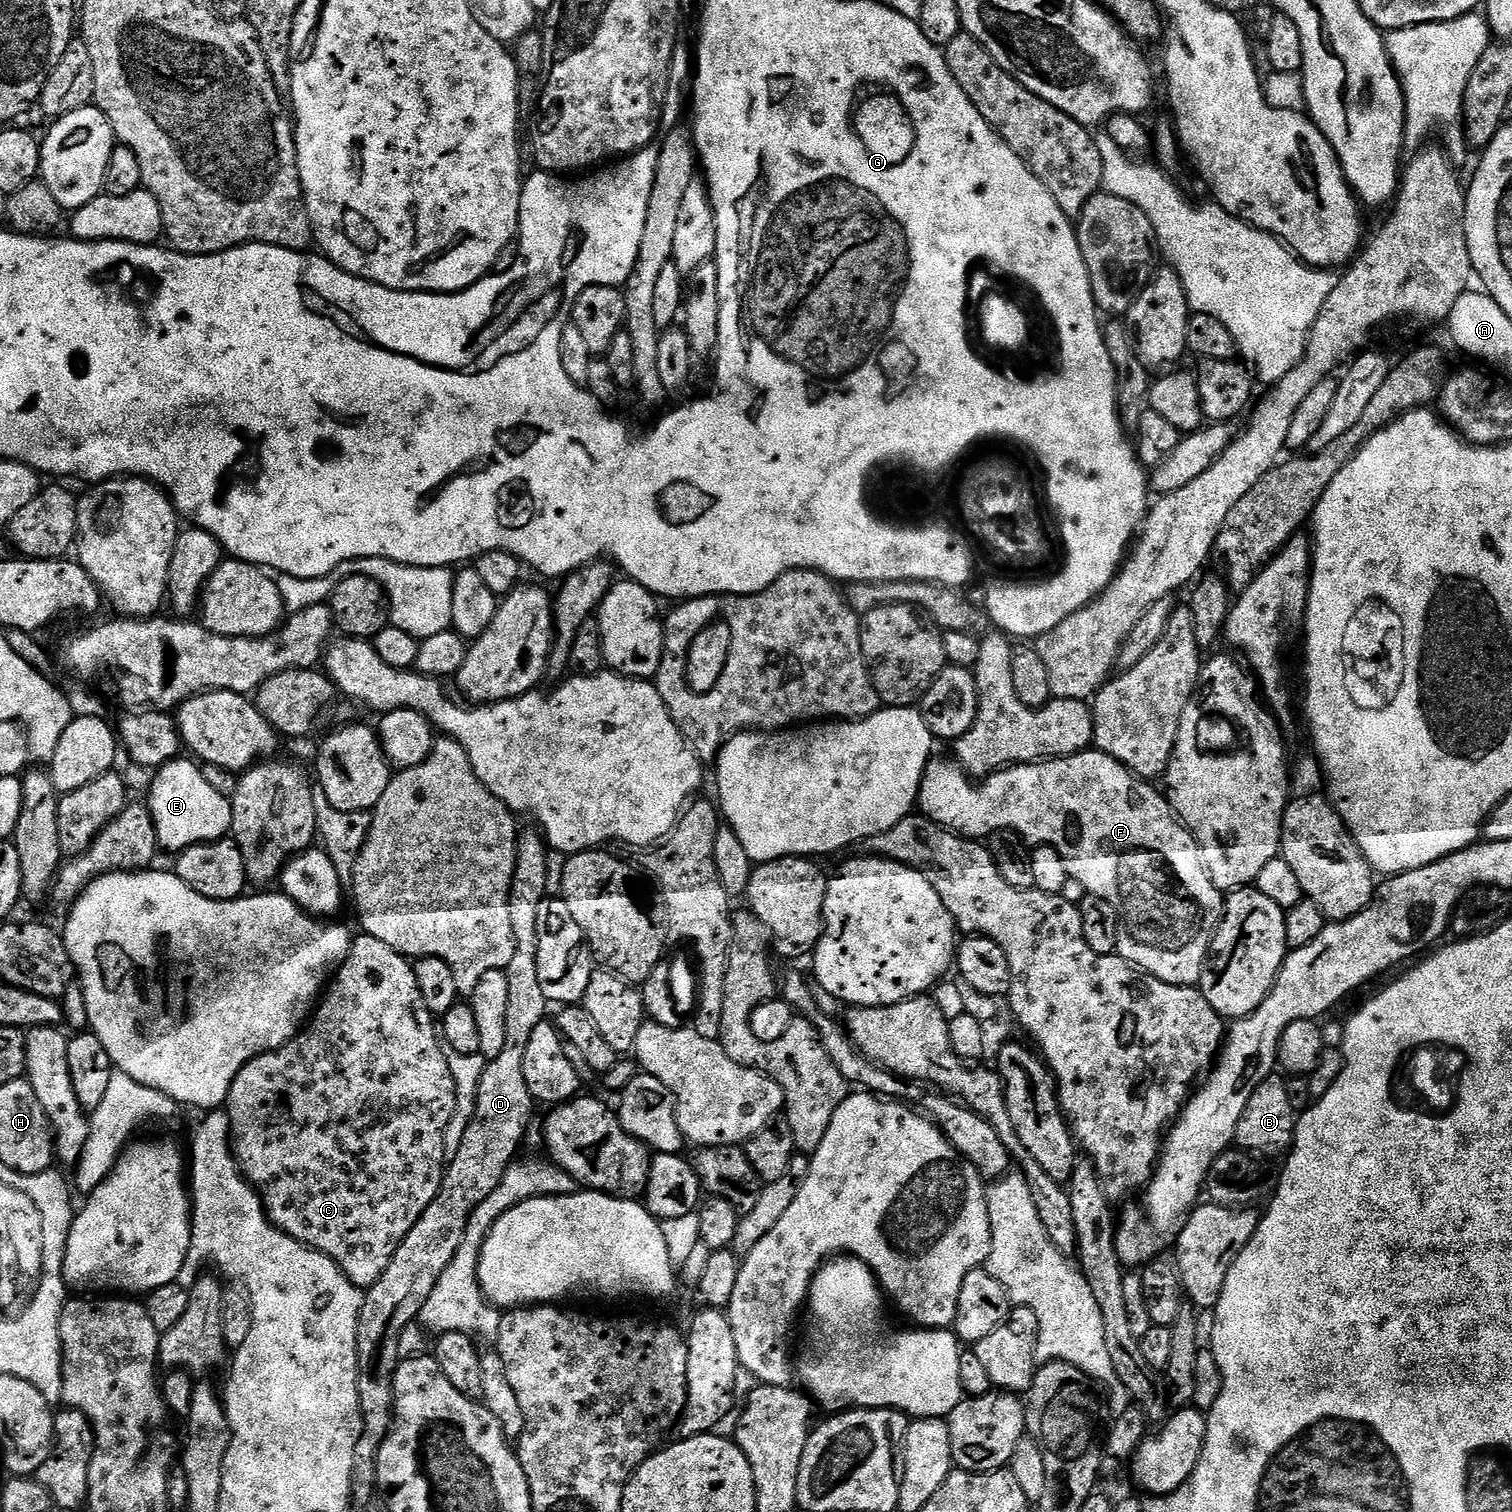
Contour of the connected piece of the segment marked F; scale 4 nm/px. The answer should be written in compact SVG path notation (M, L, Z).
M1089 750L1087 752L1080 752L1076 756L1061 756L1054 760L1046 760L1043 762L1037 762L1035 764L1014 764L1007 768L1001 768L992 773L990 776L983 777L977 783L973 777L969 776L967 772L964 771L963 768L960 767L959 763L955 759L949 758L949 760L936 760L937 758L929 759L928 765L924 768L924 777L922 778L922 782L920 783L920 794L918 797L918 808L923 815L927 816L929 820L933 820L938 826L942 826L946 829L947 832L955 832L957 836L964 836L968 840L974 840L977 842L983 841L990 834L994 834L998 830L1006 830L1007 828L1011 830L1011 832L1017 832L1017 834L1023 838L1029 845L1032 846L1047 846L1049 848L1053 848L1054 850L1058 850L1058 854L1062 854L1062 858L1066 862L1066 870L1068 871L1069 877L1073 881L1076 880L1078 883L1084 887L1083 891L1090 896L1097 896L1098 898L1106 898L1106 902L1110 902L1110 906L1114 906L1114 910L1116 911L1116 915L1120 917L1120 925L1118 926L1118 946L1116 947L1116 952L1121 956L1122 959L1128 961L1129 964L1140 969L1141 973L1153 976L1154 978L1158 978L1162 982L1166 982L1167 984L1182 984L1185 986L1196 986L1200 983L1200 975L1202 974L1202 970L1204 969L1204 961L1208 958L1208 949L1212 946L1212 938L1216 934L1216 926L1220 923L1220 917L1224 914L1224 901L1225 897L1222 895L1220 889L1216 888L1210 882L1210 878L1208 877L1208 871L1206 870L1206 866L1202 862L1202 854L1200 853L1200 847L1196 845L1196 840L1192 836L1192 833L1188 831L1187 828L1184 827L1183 824L1180 823L1179 819L1174 815L1172 811L1172 805L1168 803L1167 799L1163 795L1160 795L1154 791L1151 786L1151 783L1146 780L1140 779L1140 777L1135 776L1133 772L1131 772L1126 766L1122 766L1115 760L1114 758L1110 758L1106 755L1105 752L1099 750Z

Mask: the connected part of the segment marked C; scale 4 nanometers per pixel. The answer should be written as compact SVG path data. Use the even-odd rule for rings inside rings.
M357 935L352 953L327 985L310 1023L286 1046L282 1046L277 1052L265 1052L263 1056L255 1056L236 1075L228 1091L226 1111L232 1127L232 1154L240 1165L244 1179L260 1193L268 1219L290 1238L302 1242L307 1248L313 1248L315 1252L326 1254L359 1288L371 1288L374 1282L378 1282L378 1278L382 1278L386 1266L390 1266L406 1234L410 1234L418 1218L422 1218L430 1202L434 1202L440 1192L446 1171L444 1133L458 1112L456 1083L446 1062L442 1040L438 1035L438 1024L426 1002L422 1002L422 990L418 990L416 970L409 957L398 954L390 946L386 946L386 942L378 942L378 938Z

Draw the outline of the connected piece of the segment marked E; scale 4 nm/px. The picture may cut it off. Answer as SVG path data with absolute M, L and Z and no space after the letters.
M177 758L165 764L155 773L152 793L146 799L146 807L152 814L156 837L166 853L179 854L199 844L223 840L232 830L232 802L218 794L210 782L206 782L203 767L195 759Z

